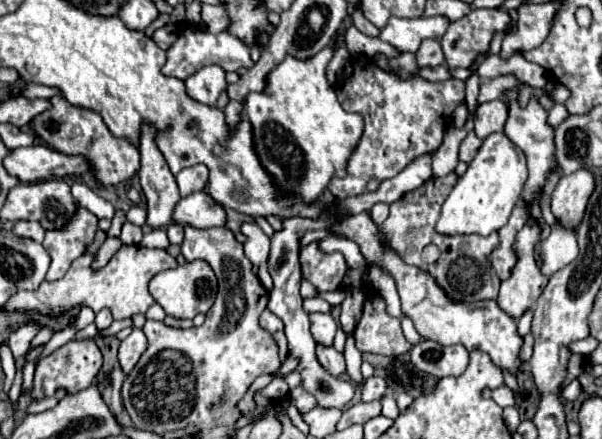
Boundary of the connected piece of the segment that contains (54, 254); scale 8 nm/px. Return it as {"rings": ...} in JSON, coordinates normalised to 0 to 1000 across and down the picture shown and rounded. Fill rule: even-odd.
{"rings":[[[131,472],[131,481],[121,490],[118,517],[78,526],[71,563],[85,581],[85,604],[75,640],[91,640],[105,631],[118,608],[118,599],[141,576],[145,549],[154,549],[158,526],[161,526],[161,494],[138,472]]]}

